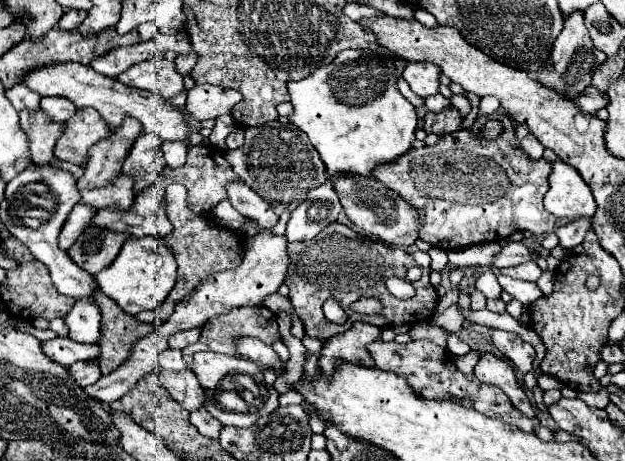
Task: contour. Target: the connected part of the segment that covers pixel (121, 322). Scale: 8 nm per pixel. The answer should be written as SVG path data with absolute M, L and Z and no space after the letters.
M99 289L95 291L95 301L101 309L101 336L98 345L101 349L99 358L103 375L115 371L121 363L129 359L129 353L141 337L153 333L153 323L139 323L133 315L123 313L115 301L103 295Z

